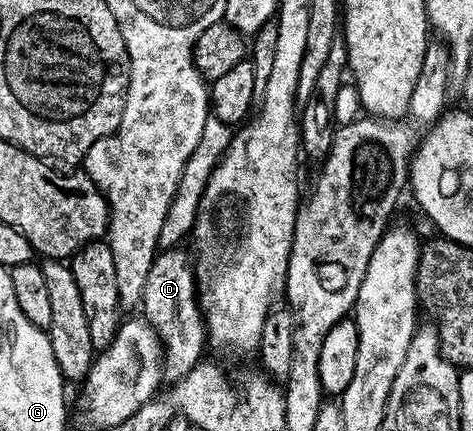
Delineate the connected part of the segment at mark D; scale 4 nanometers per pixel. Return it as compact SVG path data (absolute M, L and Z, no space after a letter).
M182 248L159 249L149 269L140 303L141 315L158 334L164 355L164 374L170 380L183 378L204 358L206 323L202 307L198 305L192 258L187 254Z

